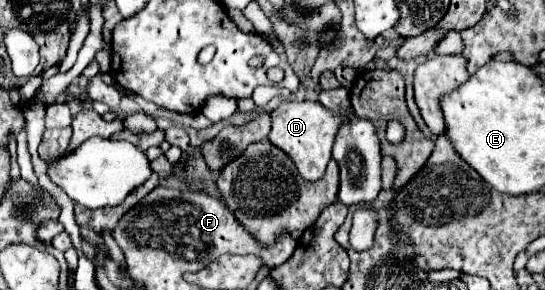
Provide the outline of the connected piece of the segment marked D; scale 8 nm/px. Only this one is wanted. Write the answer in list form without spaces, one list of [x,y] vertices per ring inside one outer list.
[[[303,101],[303,103],[281,103],[275,111],[271,111],[271,131],[267,135],[267,141],[279,147],[287,157],[295,163],[299,175],[305,181],[317,181],[323,177],[327,163],[331,161],[331,145],[335,141],[335,135],[339,131],[339,125],[343,123],[345,115],[335,115],[327,109],[323,109],[317,101]]]

